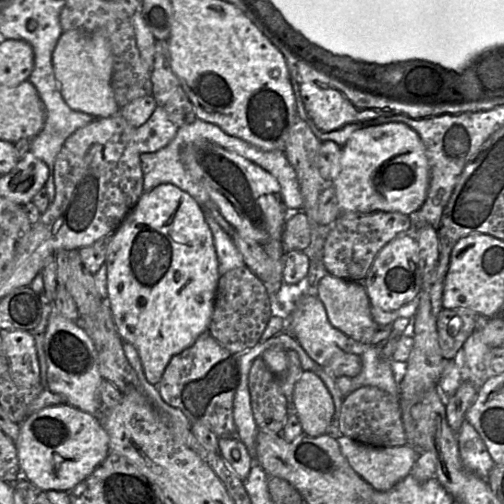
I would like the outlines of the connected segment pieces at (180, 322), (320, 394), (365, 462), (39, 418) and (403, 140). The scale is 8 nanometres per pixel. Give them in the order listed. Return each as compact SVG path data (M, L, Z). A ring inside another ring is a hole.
M160 184L152 190L144 192L131 212L112 234L105 265L107 267L108 305L110 306L117 332L123 342L130 343L135 347L147 380L151 384L157 385L171 358L191 347L202 333L207 332L211 320L220 274L218 272L218 260L213 235L206 222L205 211L187 192L182 191L173 184Z
M302 372L294 387L292 403L303 434L310 437L325 435L333 418L334 403L323 381L314 372Z
M341 435L337 439L343 456L352 469L374 490L389 491L410 474L419 454L409 445L374 447Z
M69 404L45 407L29 415L20 425L15 442L21 478L26 478L43 491L69 492L86 479L109 455L110 438L98 420L98 415L88 414Z
M404 123L372 125L353 132L341 147L339 170L332 180L341 213L399 212L410 215L424 203L429 186L425 147Z

